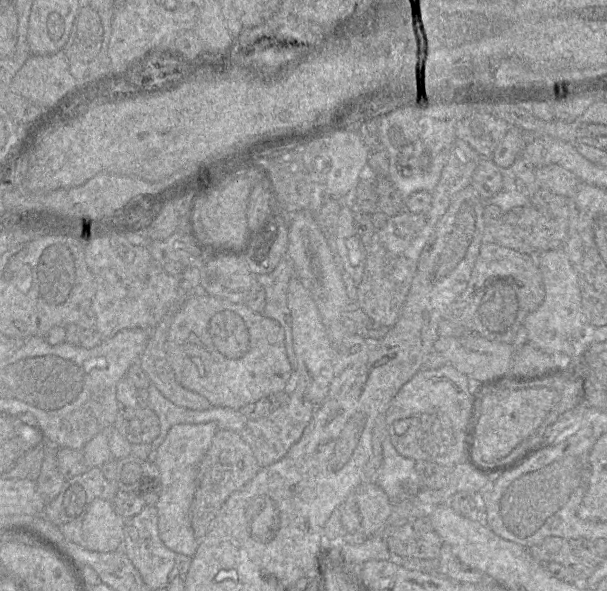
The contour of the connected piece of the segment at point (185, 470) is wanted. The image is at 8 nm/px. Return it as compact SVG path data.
M214 422L177 424L171 427L163 443L157 448L155 464L160 472L158 511L159 536L166 547L176 554L193 557L199 545L195 538L190 508L196 488L198 466L219 430Z

